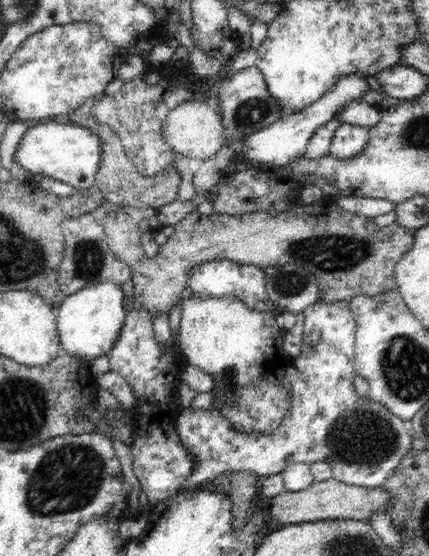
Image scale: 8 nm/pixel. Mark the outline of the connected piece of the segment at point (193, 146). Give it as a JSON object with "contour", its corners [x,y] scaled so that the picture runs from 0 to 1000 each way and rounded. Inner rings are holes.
{"contour":[[[429,183],[410,191],[389,210],[385,236],[387,255],[406,273],[417,273],[424,281],[469,290],[499,281],[520,263],[524,252],[522,225],[517,223],[513,201],[487,194],[478,183]]]}

